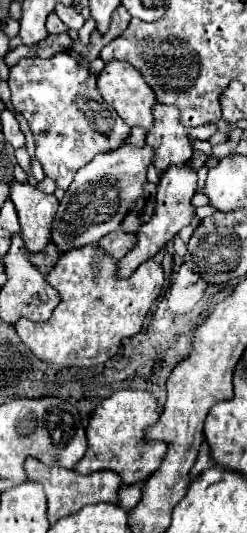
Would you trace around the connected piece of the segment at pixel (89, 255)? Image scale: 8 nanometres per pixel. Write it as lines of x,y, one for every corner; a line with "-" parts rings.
82,246
62,254
52,272
46,276
48,284
60,294
60,304
54,308
48,322
16,322
20,340
44,362
60,366
98,366
112,358
122,338
140,332
142,322
160,296
164,286
164,270
156,258
148,258
128,278
118,278
118,260
100,246

